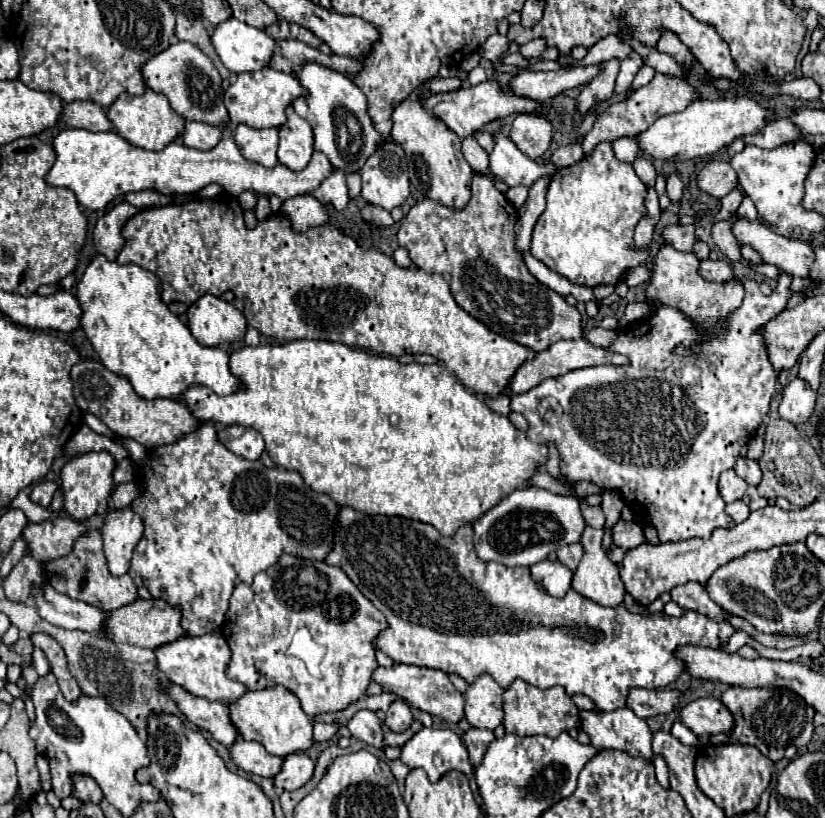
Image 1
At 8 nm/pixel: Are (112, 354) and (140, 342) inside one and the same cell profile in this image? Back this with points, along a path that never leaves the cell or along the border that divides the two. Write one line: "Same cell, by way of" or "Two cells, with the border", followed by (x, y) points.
Same cell, by way of (111, 340)

